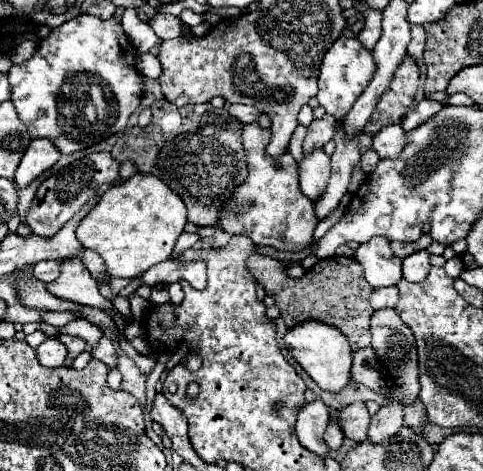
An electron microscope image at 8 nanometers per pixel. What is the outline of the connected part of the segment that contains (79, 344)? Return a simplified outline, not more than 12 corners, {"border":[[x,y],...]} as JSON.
{"border":[[59,334],[59,340],[69,350],[69,360],[71,366],[75,356],[85,350],[85,340],[79,336]]}

